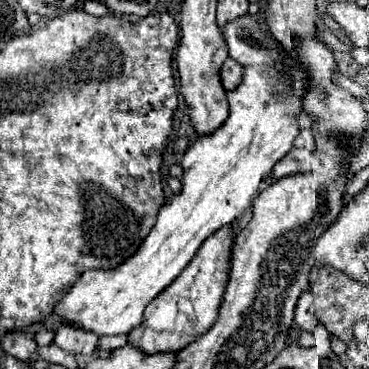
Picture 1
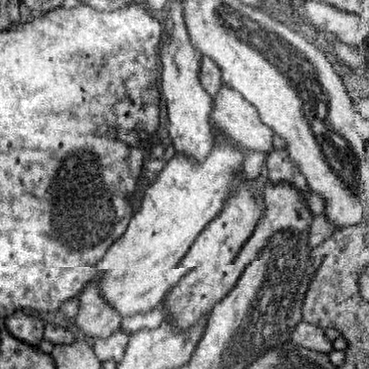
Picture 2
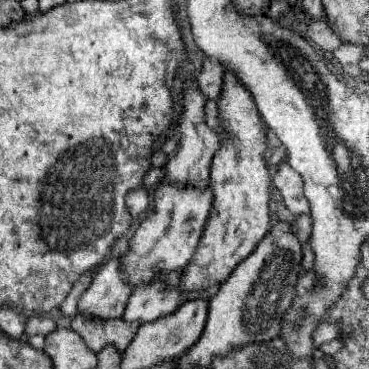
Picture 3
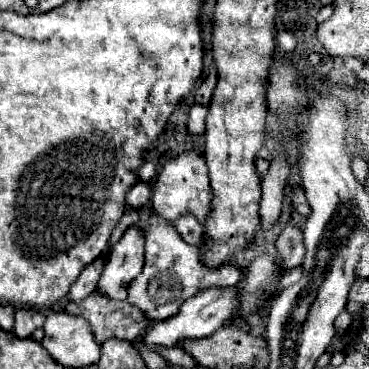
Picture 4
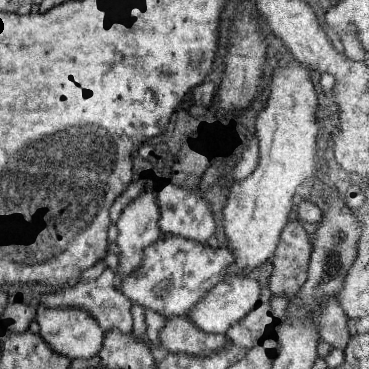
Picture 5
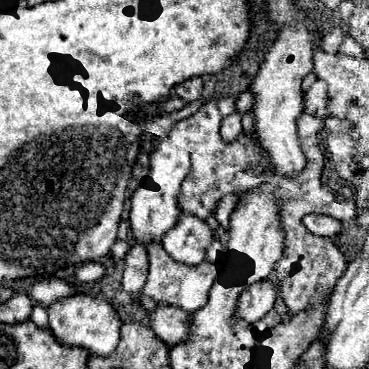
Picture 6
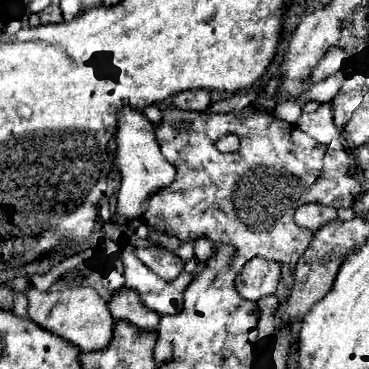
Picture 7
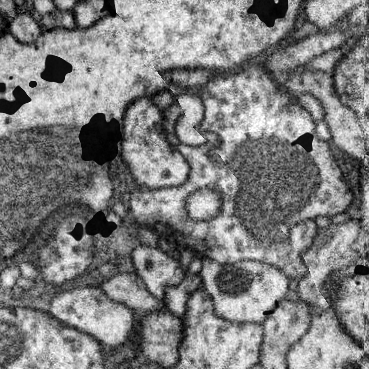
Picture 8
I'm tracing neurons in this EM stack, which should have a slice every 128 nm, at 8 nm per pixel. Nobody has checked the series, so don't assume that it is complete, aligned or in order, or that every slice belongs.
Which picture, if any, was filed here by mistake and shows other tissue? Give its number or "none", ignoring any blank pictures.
none

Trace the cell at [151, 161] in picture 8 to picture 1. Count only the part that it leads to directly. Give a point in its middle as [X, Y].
[75, 342]

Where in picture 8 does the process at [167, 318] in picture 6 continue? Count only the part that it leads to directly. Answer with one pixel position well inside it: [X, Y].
[126, 288]

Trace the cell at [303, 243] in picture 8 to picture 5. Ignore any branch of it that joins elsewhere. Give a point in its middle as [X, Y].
[310, 213]

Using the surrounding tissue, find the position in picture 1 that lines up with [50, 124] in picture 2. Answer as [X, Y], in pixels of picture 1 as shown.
[52, 135]

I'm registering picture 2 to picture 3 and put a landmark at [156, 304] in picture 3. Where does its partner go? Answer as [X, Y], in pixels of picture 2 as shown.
[164, 303]

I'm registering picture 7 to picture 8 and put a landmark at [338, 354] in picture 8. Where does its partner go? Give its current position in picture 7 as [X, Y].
[340, 336]

